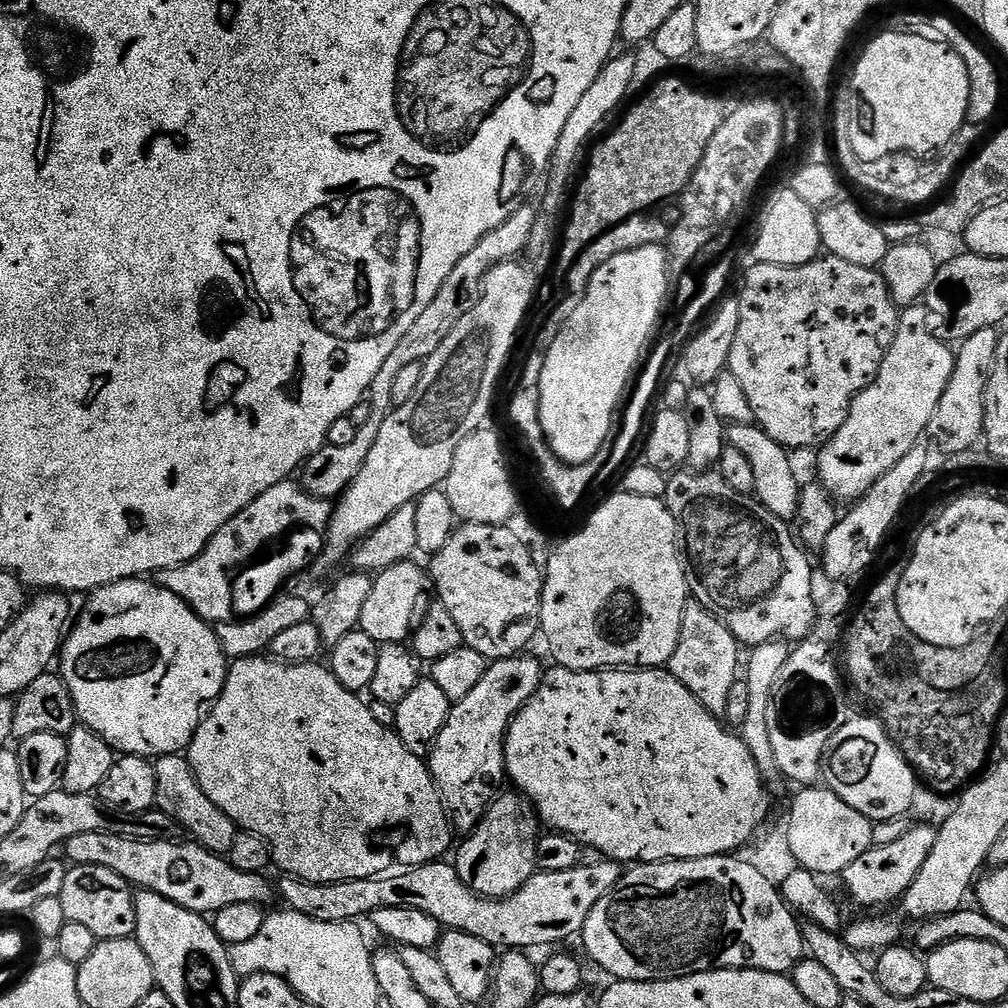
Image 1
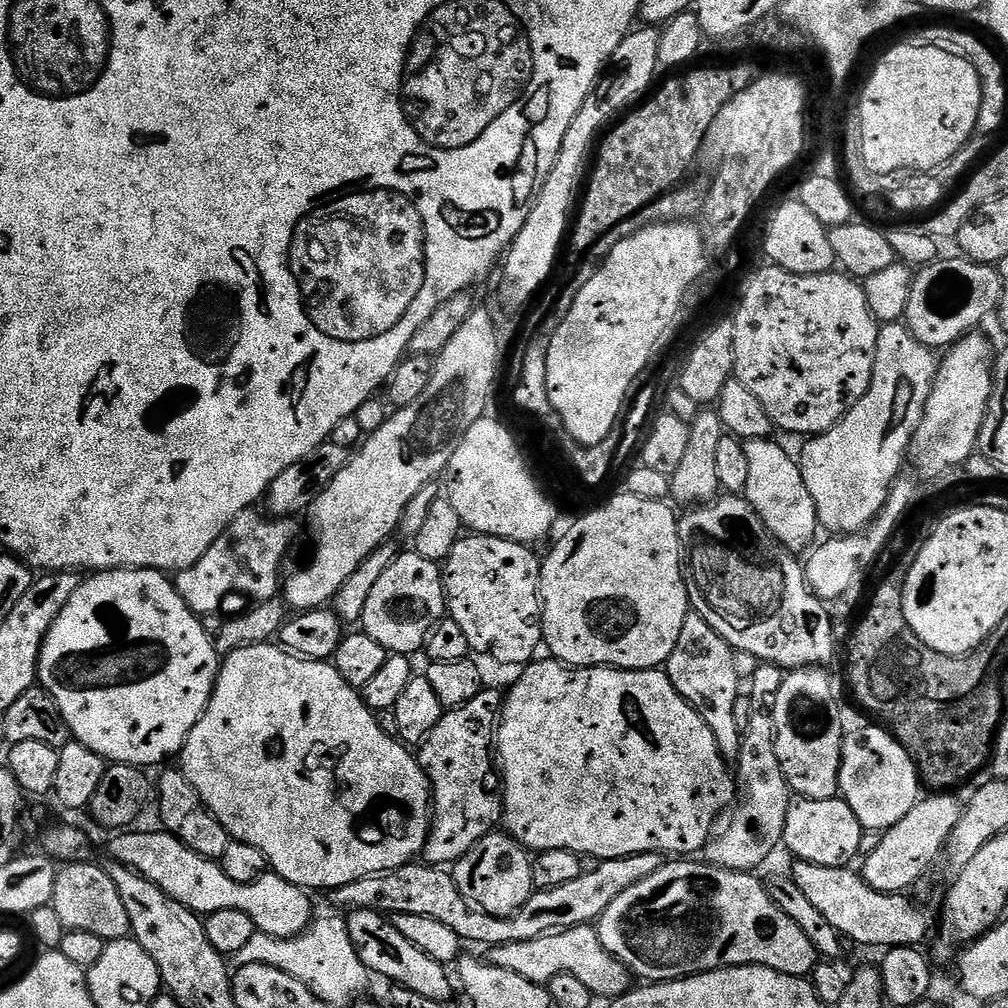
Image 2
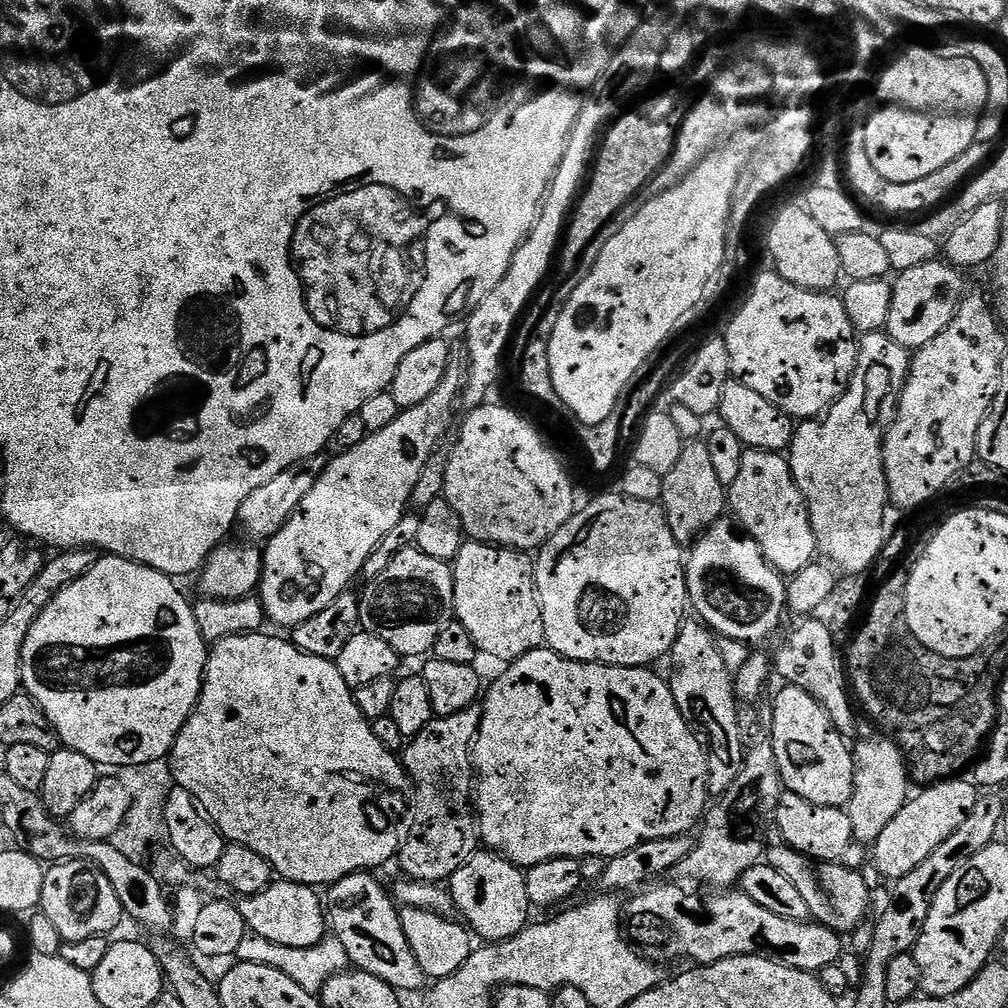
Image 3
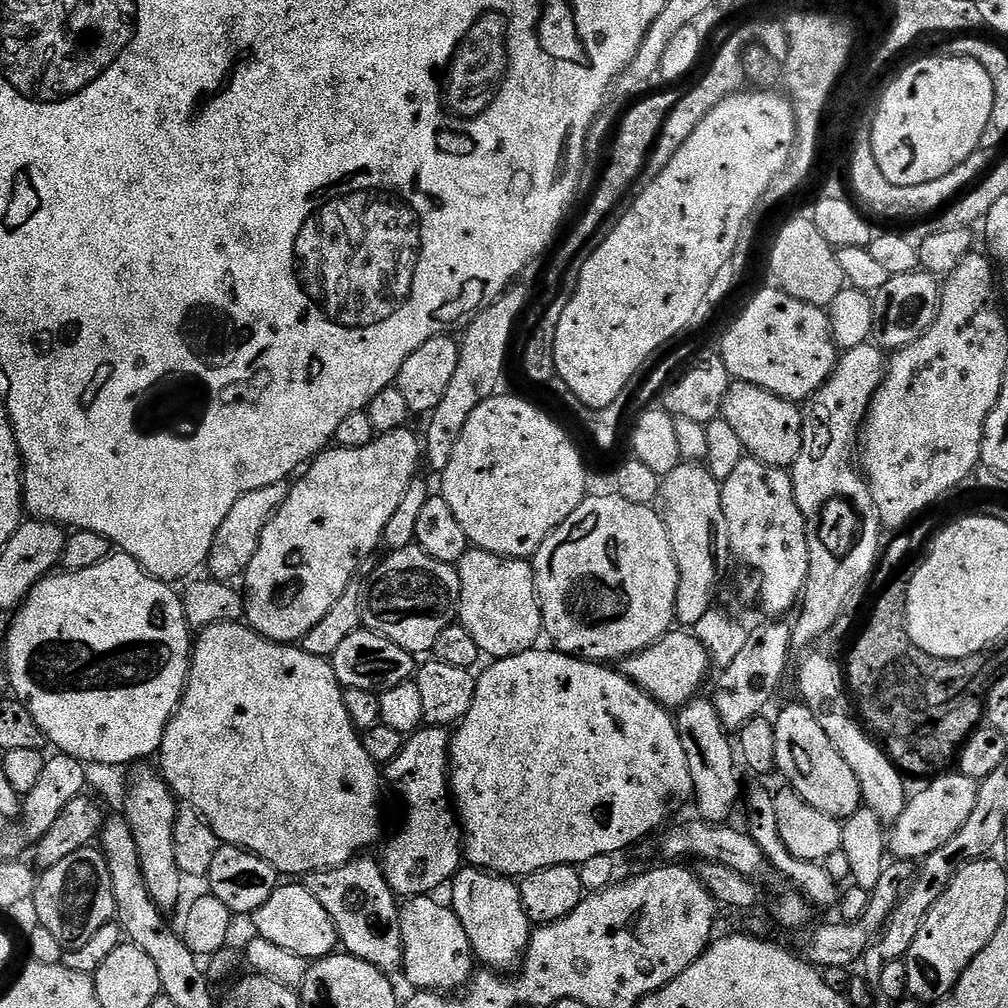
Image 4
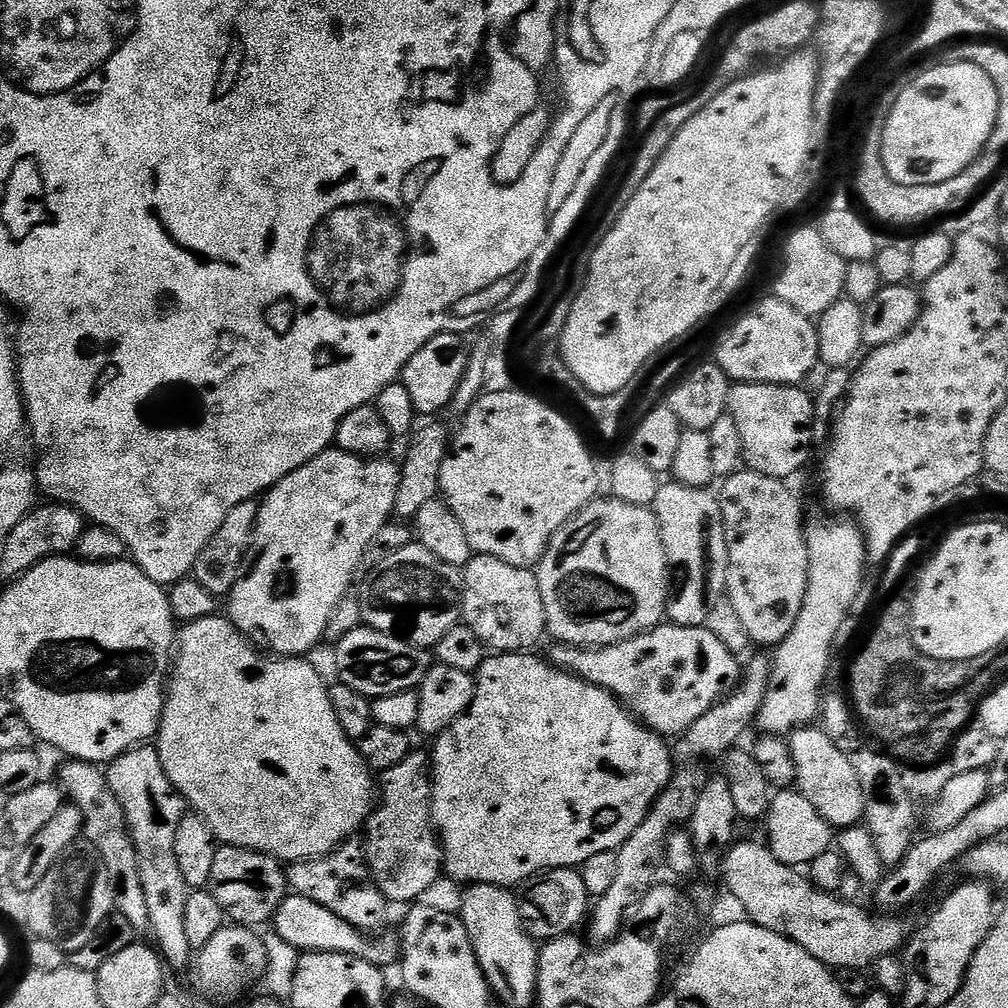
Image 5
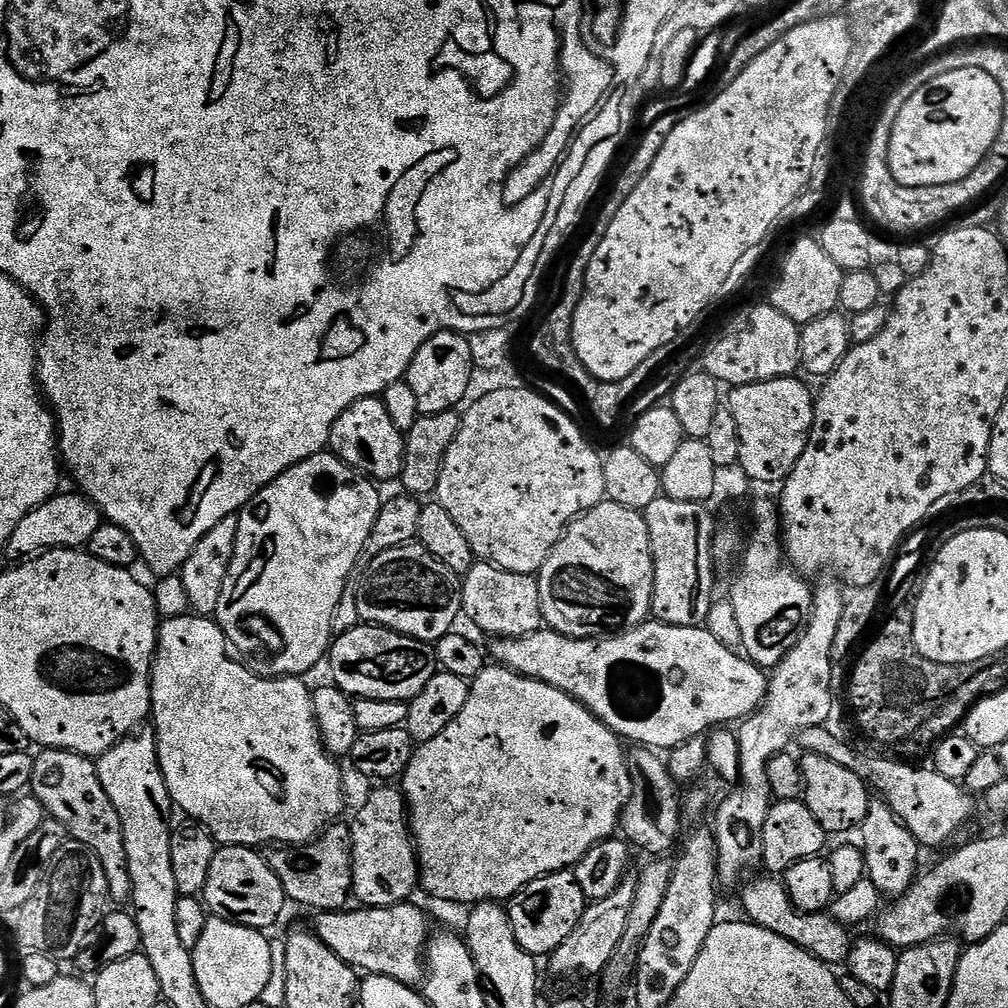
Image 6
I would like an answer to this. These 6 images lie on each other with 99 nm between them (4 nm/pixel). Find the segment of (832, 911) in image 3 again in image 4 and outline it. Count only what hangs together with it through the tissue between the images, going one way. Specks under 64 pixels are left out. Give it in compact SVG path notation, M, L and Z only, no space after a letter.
M752 784L749 788L747 785L746 795L742 800L742 812L743 808L745 824L743 827L746 829L748 837L758 846L758 850L762 850L765 861L769 865L773 864L792 883L789 885L817 909L835 909L838 904L838 882L834 878L830 878L830 874L826 874L823 863L794 858L790 854L790 850L786 850L786 846L782 842L782 834L778 834L778 822L774 818L773 789L768 789L764 784Z

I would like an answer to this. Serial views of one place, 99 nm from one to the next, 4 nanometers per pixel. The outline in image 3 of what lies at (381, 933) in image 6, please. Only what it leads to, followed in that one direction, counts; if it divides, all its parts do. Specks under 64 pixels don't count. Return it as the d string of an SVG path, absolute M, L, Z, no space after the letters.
M289 880L274 882L264 891L243 897L238 907L251 935L260 936L278 947L308 948L326 936L326 908L315 887Z

